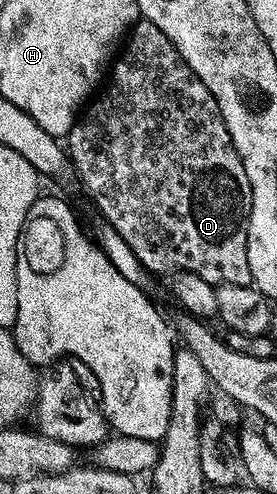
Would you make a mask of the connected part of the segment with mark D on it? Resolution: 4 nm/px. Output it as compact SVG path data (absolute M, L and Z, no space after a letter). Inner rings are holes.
M141 18L134 21L134 27L125 37L124 43L109 69L105 84L101 89L102 97L98 101L95 99L85 109L86 116L84 112L75 119L70 135L64 140L70 161L78 173L81 187L84 192L86 188L87 194L94 199L99 214L103 216L101 219L119 232L120 237L124 238L128 246L132 248L132 254L136 254L136 258L148 272L153 274L191 272L204 278L204 282L215 286L219 284L231 284L232 286L252 284L252 270L248 270L248 250L246 249L248 214L250 213L248 174L244 174L244 162L240 158L240 154L236 154L236 146L228 134L228 126L224 126L220 106L216 102L216 98L212 98L208 86L204 86L204 82L200 82L200 78L190 69L188 62L184 62L184 58L178 53L176 46L172 46L168 34L164 34L164 30L160 30L160 26Z

